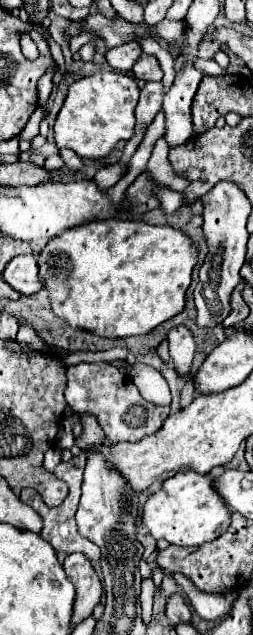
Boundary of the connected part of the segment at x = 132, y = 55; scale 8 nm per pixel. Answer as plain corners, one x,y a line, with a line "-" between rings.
128,42
120,48
112,48
108,54
106,54
106,60
108,64
118,70
118,72
130,72
132,66
136,64
136,60
142,56
142,48
138,42

